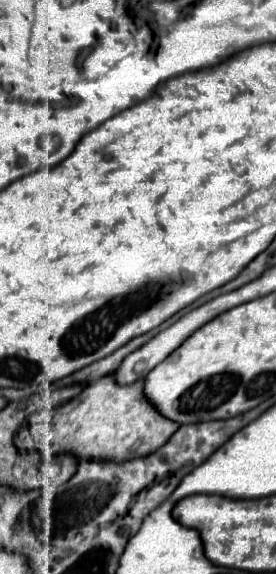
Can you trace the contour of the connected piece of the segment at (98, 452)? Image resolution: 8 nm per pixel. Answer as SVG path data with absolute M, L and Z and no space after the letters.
M114 374L104 376L88 384L82 394L68 406L68 412L60 414L58 408L52 410L50 428L32 426L30 436L24 442L18 442L18 448L36 448L38 452L52 456L56 452L76 452L80 460L84 458L110 458L124 462L128 458L146 456L154 452L180 428L178 422L164 418L156 406L144 394L144 378L132 384L120 386Z

